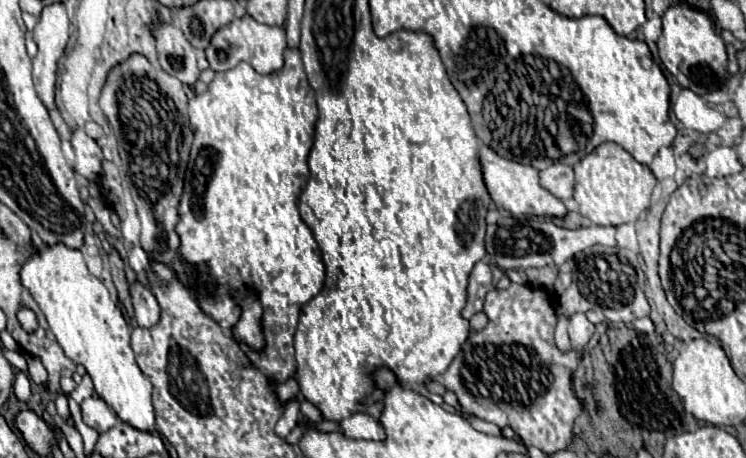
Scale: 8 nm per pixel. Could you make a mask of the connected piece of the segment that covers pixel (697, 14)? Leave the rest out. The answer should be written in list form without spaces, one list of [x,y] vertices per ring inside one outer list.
[[[671,6],[661,18],[663,34],[657,40],[659,56],[679,84],[699,96],[723,88],[727,82],[727,52],[719,32],[715,30],[715,22],[705,12],[689,6]]]

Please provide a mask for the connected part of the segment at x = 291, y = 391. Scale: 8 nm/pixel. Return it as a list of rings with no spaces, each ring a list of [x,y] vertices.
[[[291,378],[291,380],[287,380],[285,384],[273,384],[275,386],[275,394],[283,400],[283,402],[287,402],[289,398],[295,398],[297,394],[299,394],[299,388],[297,388],[297,382]]]

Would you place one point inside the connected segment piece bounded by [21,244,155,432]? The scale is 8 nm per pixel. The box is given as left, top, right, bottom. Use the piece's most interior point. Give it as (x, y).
(88, 326)

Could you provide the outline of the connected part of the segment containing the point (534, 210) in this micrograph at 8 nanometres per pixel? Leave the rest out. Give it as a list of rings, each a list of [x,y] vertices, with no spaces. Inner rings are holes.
[[[489,146],[479,148],[479,162],[483,170],[483,180],[487,186],[487,192],[491,194],[493,202],[505,210],[509,210],[513,216],[565,216],[567,208],[561,200],[557,200],[551,192],[547,192],[539,184],[539,172],[533,166],[523,166],[519,162],[507,160],[493,152]]]

